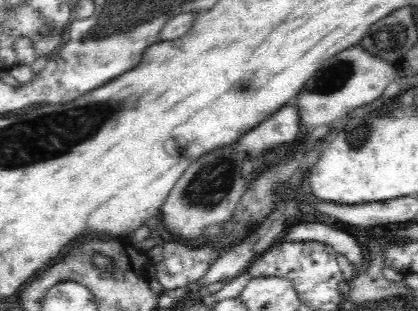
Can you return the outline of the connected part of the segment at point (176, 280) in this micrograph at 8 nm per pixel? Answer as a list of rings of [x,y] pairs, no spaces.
[[[182,241],[167,242],[162,245],[162,250],[163,259],[155,267],[156,280],[163,291],[197,282],[220,257],[204,242],[197,246]]]

